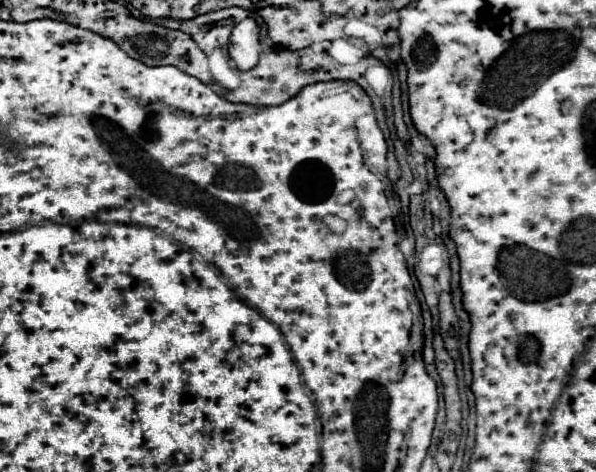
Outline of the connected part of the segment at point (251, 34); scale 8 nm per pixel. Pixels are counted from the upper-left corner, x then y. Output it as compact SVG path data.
M245 19L235 25L229 39L229 57L237 65L239 71L253 69L257 65L261 45L259 45L259 29L253 19Z

